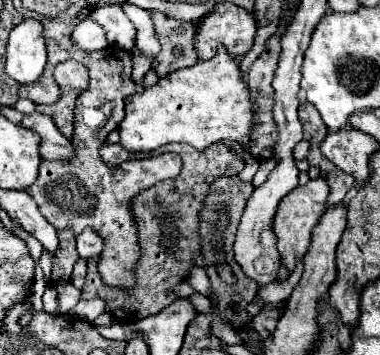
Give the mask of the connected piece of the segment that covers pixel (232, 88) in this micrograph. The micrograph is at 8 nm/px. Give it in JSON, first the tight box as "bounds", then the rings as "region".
{"bounds":[118,46,260,182],"region":[[[220,46],[216,56],[206,62],[196,62],[190,68],[176,70],[160,78],[154,86],[128,96],[126,116],[118,126],[120,146],[128,152],[152,152],[170,142],[190,144],[204,152],[216,142],[238,144],[244,154],[245,168],[238,174],[250,182],[259,169],[260,162],[248,154],[248,138],[252,128],[252,104],[248,86],[240,78],[238,64]]]}

